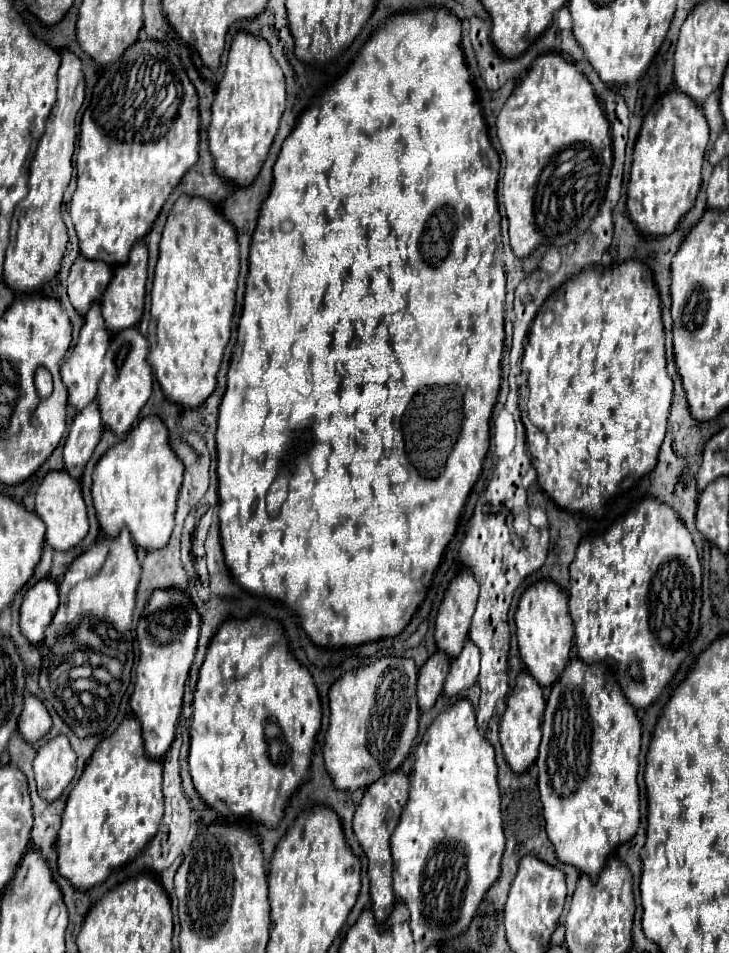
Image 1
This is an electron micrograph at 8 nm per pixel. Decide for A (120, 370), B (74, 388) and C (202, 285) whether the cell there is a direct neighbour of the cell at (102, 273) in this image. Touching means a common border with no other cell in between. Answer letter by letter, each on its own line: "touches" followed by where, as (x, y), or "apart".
A: apart
B: touches (90, 307)
C: apart

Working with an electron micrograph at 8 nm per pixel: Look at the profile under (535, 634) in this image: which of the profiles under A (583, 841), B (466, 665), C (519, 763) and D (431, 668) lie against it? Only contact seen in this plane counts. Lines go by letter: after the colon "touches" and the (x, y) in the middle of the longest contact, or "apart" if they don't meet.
A: touches (561, 675)
B: apart
C: touches (535, 679)
D: apart

